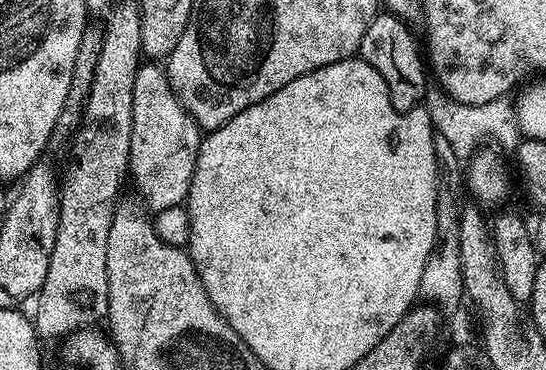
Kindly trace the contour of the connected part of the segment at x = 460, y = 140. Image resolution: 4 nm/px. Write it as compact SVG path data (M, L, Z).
M431 85L428 86L424 95L423 106L429 113L431 126L436 131L436 134L444 137L445 141L452 146L453 153L456 153L461 161L472 158L477 153L475 151L481 145L495 145L511 151L517 147L521 140L521 132L519 130L519 122L517 121L514 102L510 98L499 97L496 100L481 105L463 104L449 97L442 88Z

